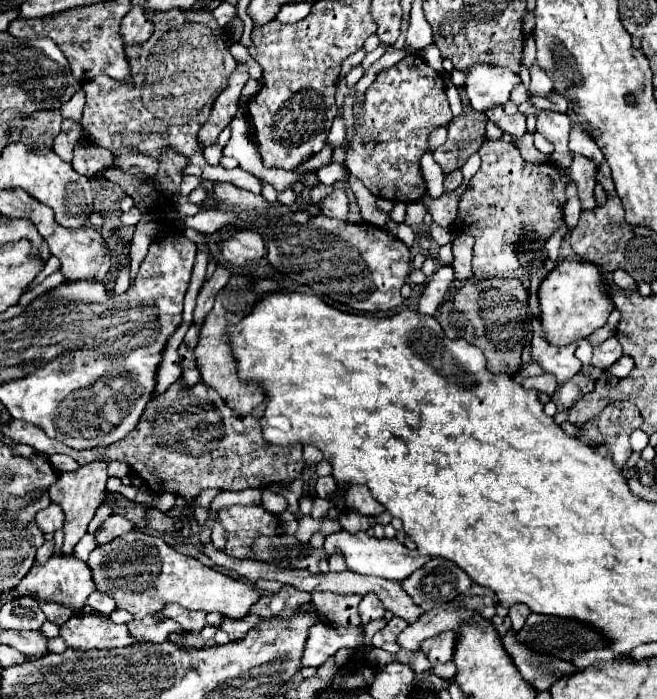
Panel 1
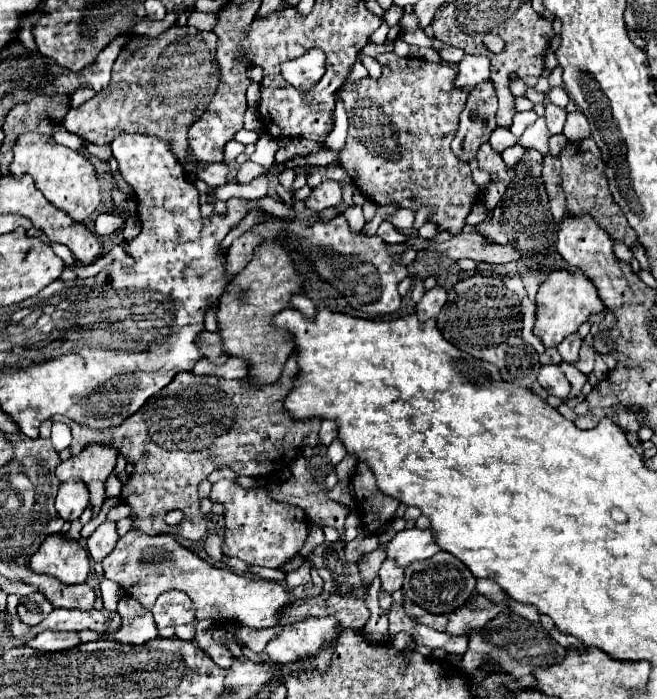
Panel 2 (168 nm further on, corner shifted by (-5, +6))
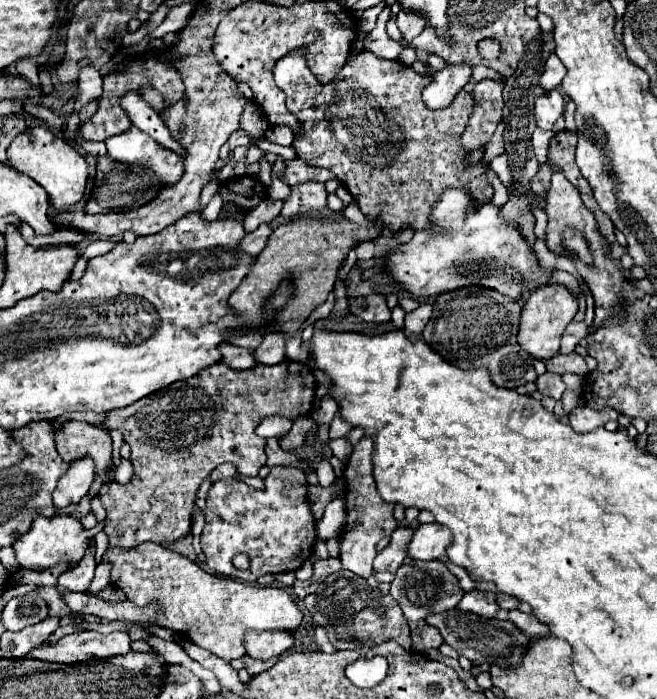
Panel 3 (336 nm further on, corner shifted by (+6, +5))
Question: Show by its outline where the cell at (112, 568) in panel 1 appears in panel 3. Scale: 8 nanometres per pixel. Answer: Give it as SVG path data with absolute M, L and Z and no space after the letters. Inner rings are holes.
M143 542L137 550L107 550L103 558L113 562L111 582L127 594L127 600L137 606L157 602L159 616L153 620L155 626L171 628L227 662L245 656L246 650L241 646L241 634L245 630L297 632L301 628L303 614L287 590L257 588L207 574L189 558L159 544Z

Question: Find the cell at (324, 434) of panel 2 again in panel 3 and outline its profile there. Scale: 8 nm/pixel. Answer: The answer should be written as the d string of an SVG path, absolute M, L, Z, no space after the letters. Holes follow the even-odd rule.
M321 398L321 408L319 408L319 418L325 422L325 424L331 424L335 412L339 410L339 404L333 400L333 398Z

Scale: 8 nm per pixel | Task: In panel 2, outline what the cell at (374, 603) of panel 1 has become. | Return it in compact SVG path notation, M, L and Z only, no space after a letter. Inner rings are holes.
M384 561L378 575L380 575L380 581L382 581L380 593L392 595L396 589L402 587L402 581L404 581L404 569L400 569L398 565L392 565L392 561Z

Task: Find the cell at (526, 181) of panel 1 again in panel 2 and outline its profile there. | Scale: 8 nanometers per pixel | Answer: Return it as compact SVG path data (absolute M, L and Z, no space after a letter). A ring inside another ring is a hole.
M484 143L480 149L478 149L478 167L486 173L490 173L492 181L502 181L506 185L510 185L514 181L514 171L516 167L506 167L502 155L498 151L494 151L488 143Z

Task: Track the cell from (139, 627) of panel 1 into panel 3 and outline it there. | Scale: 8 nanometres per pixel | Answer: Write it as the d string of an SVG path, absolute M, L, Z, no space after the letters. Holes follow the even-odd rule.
M75 632L63 636L55 646L39 646L31 650L33 658L57 664L81 664L87 660L107 660L111 656L127 654L131 648L131 638L125 632L113 634L93 634L93 632Z

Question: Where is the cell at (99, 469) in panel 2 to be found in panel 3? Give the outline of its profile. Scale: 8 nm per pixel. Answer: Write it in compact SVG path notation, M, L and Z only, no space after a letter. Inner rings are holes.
M63 422L61 428L55 430L55 446L65 462L73 462L83 456L93 456L97 476L101 476L107 470L107 464L111 460L109 430L101 430L85 422Z

